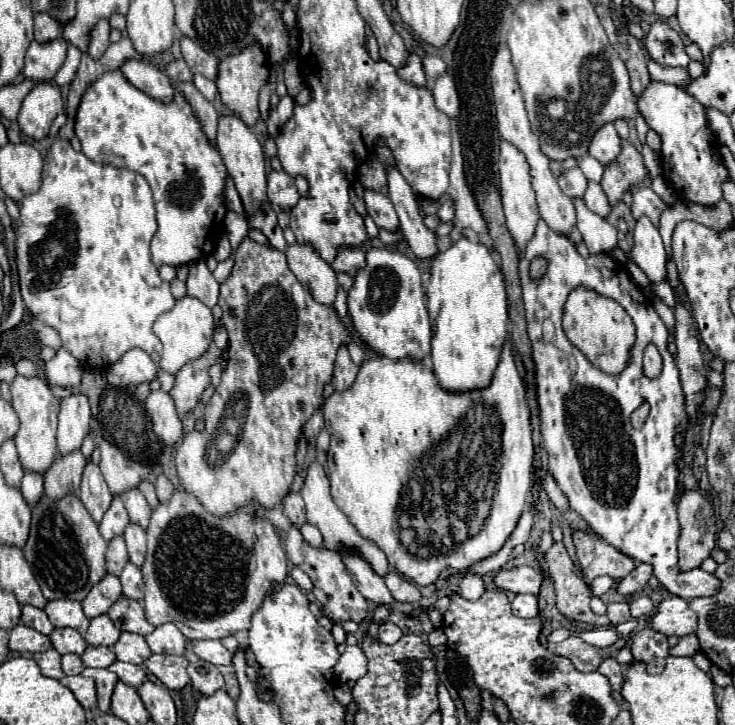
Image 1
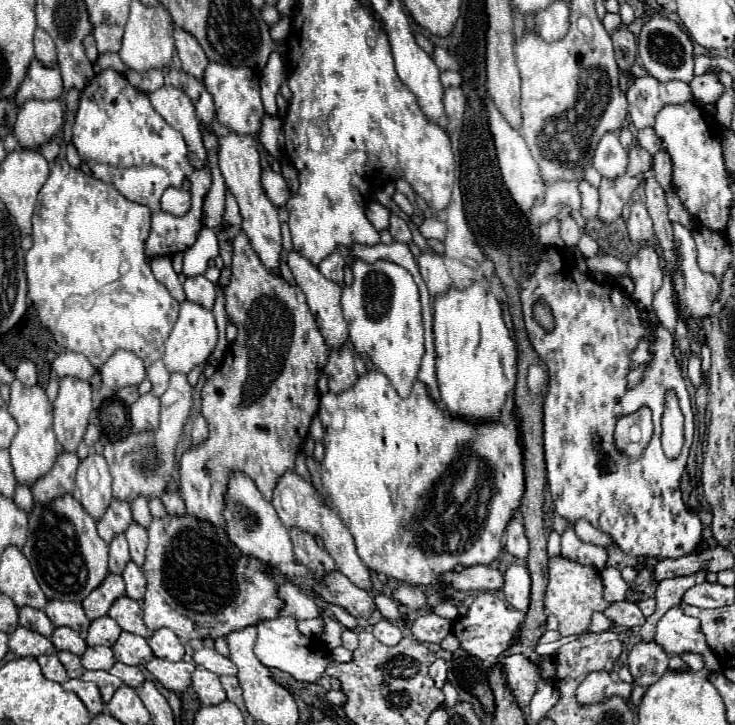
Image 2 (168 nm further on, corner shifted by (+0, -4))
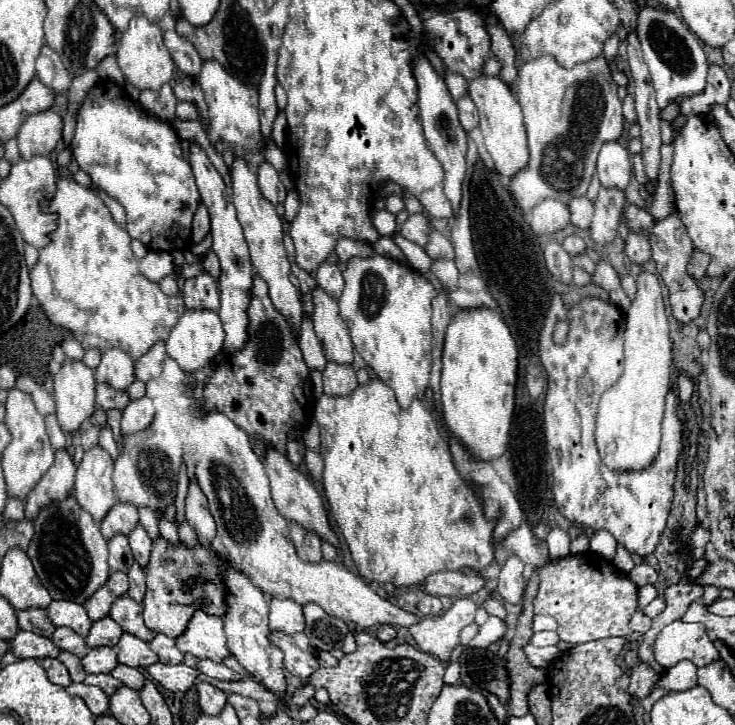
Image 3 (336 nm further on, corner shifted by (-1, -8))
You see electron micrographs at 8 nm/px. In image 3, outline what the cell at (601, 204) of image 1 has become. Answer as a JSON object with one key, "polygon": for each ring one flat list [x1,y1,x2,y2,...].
{"polygon":[[580,196,580,198,572,198,572,200,568,202,568,206,570,206,570,214,572,214,570,222,572,222,574,226,582,228,582,230,590,228,592,214,594,214,594,204,592,204,592,200,588,200,586,196]]}

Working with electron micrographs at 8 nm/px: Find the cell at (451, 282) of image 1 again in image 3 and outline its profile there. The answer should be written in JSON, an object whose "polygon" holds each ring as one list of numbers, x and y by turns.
{"polygon":[[470,308,470,310,454,310,452,314,452,322,448,324,446,328,446,334,444,334,444,348,442,348,442,378,440,378,440,396,442,396,442,414,444,414,444,420,446,420,446,426,450,428,450,432,462,440,464,446,470,448,470,452,478,458,478,460,494,460,494,458,500,458,502,452,506,450,506,444,508,444,508,430,510,430,510,424,512,424,512,414,514,414,514,390,516,390,516,380,518,380,518,348,516,348,516,342,508,330,508,326,504,324,502,316,496,312,496,310,490,310,490,308]]}

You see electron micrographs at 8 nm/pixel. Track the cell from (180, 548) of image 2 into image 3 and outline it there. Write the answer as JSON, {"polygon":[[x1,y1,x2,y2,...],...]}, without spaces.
{"polygon":[[162,536,152,542,150,562,146,566,146,596,144,596,144,622,152,632,162,632,170,638,178,638,186,628,196,610,204,610,212,616,226,614,226,584,224,570,226,560,212,548,196,544,188,548,186,544,170,544]]}

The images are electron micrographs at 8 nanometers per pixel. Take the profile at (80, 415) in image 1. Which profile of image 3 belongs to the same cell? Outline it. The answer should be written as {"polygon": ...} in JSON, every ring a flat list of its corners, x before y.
{"polygon":[[66,360,54,376,56,418,66,434,74,434,96,410,94,372,78,360]]}

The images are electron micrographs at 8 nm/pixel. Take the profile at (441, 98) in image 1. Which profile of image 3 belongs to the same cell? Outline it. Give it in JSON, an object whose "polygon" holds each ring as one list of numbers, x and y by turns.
{"polygon":[[468,94,462,96,462,98,456,102,456,106,458,106,460,124,464,126,464,130,470,132,472,128,476,128,476,126,478,126,478,110,476,110,476,106,472,104,470,96,468,96]]}

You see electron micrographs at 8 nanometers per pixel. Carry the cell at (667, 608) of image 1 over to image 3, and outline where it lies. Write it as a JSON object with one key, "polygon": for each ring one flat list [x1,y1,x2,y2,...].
{"polygon":[[676,620,660,630,654,644,654,656,664,668,670,668,680,660,690,660,700,668,716,662,716,646,708,640,702,624]]}

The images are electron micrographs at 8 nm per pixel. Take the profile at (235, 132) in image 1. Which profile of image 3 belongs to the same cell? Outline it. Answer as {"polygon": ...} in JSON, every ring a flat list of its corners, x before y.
{"polygon":[[234,156,234,162,230,166,230,176,232,176,232,200,234,200,234,206,236,206,238,222,244,230,244,238,246,238,248,248,250,248,252,266,254,266,256,274,266,280,274,306,284,316,288,316,288,322,292,324,292,328,298,330,300,318,302,318,302,302,300,302,298,290,288,280,290,262,288,262,288,256,286,256,286,250,284,250,284,244,282,244,282,238,284,238,282,220,276,214,274,206,262,196,262,192,258,188,258,178,248,168,248,162,242,156]]}

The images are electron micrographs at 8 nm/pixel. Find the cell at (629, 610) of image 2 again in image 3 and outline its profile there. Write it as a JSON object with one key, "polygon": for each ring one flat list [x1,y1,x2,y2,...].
{"polygon":[[644,612,632,614,632,618,630,618,630,630,638,632,638,634,644,634,644,632,648,632,650,626,652,626,652,620]]}

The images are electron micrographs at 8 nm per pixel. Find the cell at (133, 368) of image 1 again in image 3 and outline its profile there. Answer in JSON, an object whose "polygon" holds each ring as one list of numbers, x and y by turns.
{"polygon":[[120,348,104,352,102,362,96,368,96,380,106,382,116,390,126,390,134,380,134,360]]}

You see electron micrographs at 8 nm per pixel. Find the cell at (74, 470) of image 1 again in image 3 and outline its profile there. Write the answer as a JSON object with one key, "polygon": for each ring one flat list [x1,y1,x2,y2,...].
{"polygon":[[58,450,52,468,48,468,36,488,26,496,26,518,32,520,38,516,40,508,68,498,74,488,74,476,76,464,72,462,72,456,66,450]]}

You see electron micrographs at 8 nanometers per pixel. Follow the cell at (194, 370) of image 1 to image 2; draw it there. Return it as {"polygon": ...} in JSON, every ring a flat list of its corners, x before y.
{"polygon":[[173,372,169,388,161,396,159,428,155,432,129,434,119,442,105,444,103,456,113,476,113,498,129,502,137,496,155,498,167,490,167,484,171,480,173,466,175,466,175,448,177,448,177,442,181,440,183,426,191,414,191,406,193,406,193,386,189,386,185,374]]}

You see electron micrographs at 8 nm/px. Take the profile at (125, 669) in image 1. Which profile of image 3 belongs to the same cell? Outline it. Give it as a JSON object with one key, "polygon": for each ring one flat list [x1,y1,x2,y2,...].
{"polygon":[[118,664,110,674,114,678,118,678,122,684,126,684,128,688,132,688,132,690,140,690,146,682,144,674,138,668,130,668,130,666,124,666,124,664]]}

